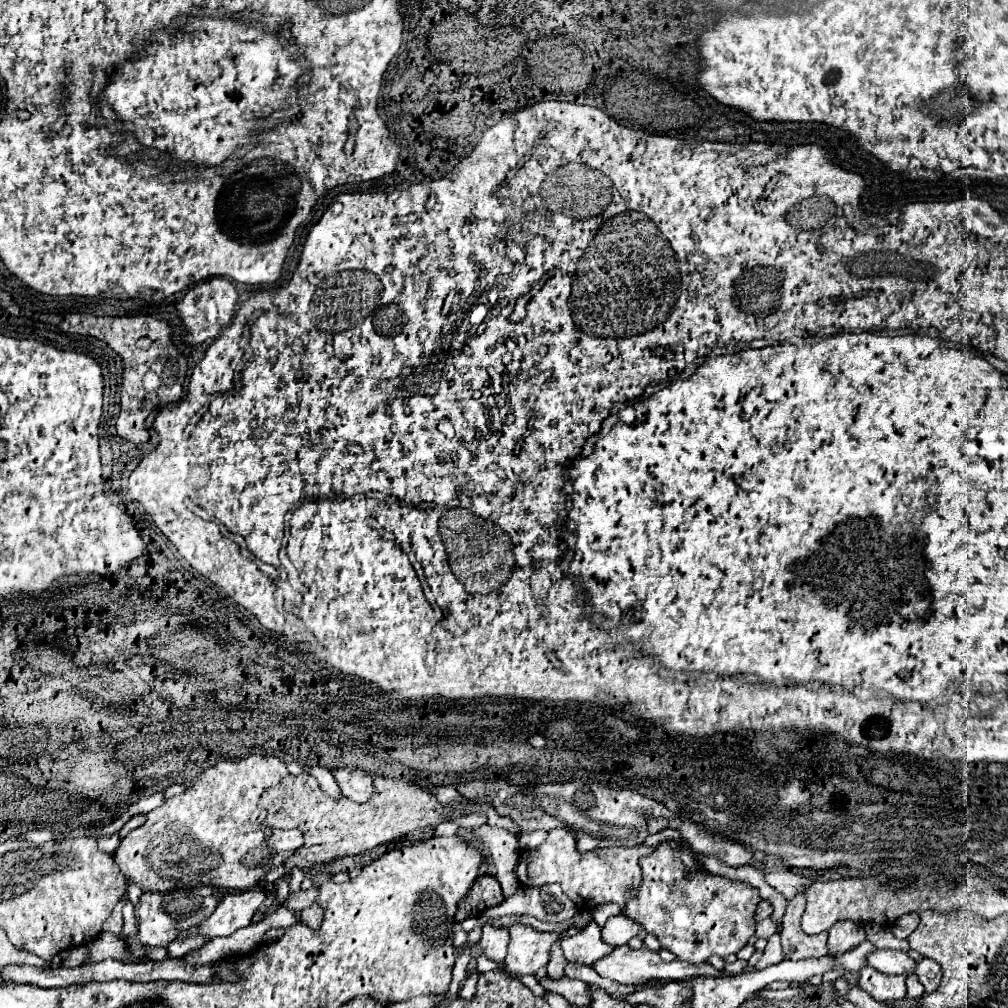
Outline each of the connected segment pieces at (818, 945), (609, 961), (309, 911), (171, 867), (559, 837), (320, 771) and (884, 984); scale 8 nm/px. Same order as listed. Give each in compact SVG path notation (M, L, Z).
M796 894L788 906L786 906L786 914L782 920L782 950L784 950L784 958L788 960L804 960L804 958L820 958L828 954L826 948L826 940L828 940L828 932L822 934L804 934L800 930L800 918L804 912L806 900L802 894Z
M620 946L616 948L612 954L604 956L602 960L594 962L592 968L604 976L610 978L618 984L630 984L630 986L642 986L650 980L682 980L682 978L692 978L692 976L720 976L722 972L714 970L710 964L688 964L682 960L674 960L674 962L664 962L656 952L652 950L632 950L630 946Z
M314 902L312 906L308 906L306 910L302 910L302 916L300 916L302 922L306 922L312 930L318 930L320 924L322 924L322 910L320 906Z
M252 754L242 760L222 760L216 766L206 768L200 778L188 786L182 794L166 800L162 806L146 814L146 822L132 830L116 848L114 860L120 866L120 872L128 882L134 882L142 890L150 892L168 892L172 888L194 888L194 886L220 886L226 890L248 890L254 888L264 876L284 866L288 858L292 858L304 836L300 830L268 830L258 822L256 800L260 800L266 788L280 784L290 776L286 762L276 756Z
M548 834L546 842L540 844L538 848L532 848L532 850L524 850L522 858L520 858L520 870L518 870L518 878L522 882L522 886L526 888L534 888L534 886L544 886L544 884L550 884L550 882L556 882L562 886L562 890L572 898L572 902L578 906L578 908L594 908L594 906L600 906L600 904L606 904L606 902L614 902L620 906L622 914L626 914L626 904L632 896L636 896L636 888L640 888L640 864L638 860L642 856L648 856L652 854L656 846L646 846L646 844L640 844L640 846L634 846L634 848L598 848L598 850L592 850L592 852L586 852L586 854L578 854L576 848L576 838L574 834Z
M312 766L312 768L306 768L306 772L310 772L318 780L322 792L326 792L328 796L332 796L332 798L340 798L342 796L342 790L338 788L338 784L336 784L334 776L330 774L330 770L326 770L322 766Z
M866 966L860 970L858 984L878 1002L896 1002L906 998L906 976L888 976Z

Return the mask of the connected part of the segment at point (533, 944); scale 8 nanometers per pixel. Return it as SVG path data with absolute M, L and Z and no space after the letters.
M510 926L508 956L504 958L504 972L516 980L536 974L550 960L552 946L558 942L554 932L538 932L530 926Z

